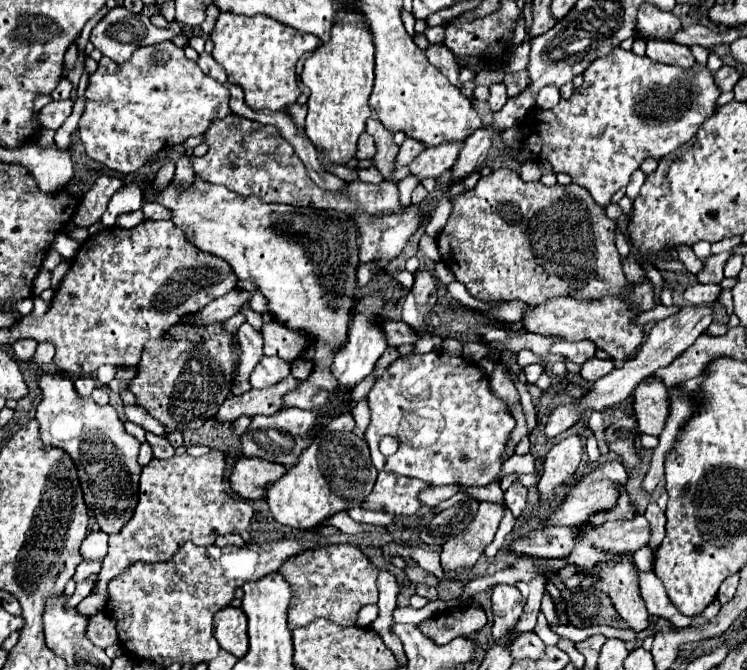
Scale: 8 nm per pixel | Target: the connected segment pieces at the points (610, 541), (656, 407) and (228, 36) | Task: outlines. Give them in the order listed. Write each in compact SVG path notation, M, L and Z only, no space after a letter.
M636 516L634 520L622 522L606 522L596 530L588 532L586 538L604 552L636 552L648 546L650 540L650 524L644 516Z
M644 380L634 390L634 416L640 434L660 436L668 418L668 388L660 380Z
M222 12L210 34L214 42L212 56L226 68L228 82L242 86L246 104L254 110L284 110L300 96L296 62L306 50L314 50L320 44L318 36L296 32L278 20L268 16L238 16Z

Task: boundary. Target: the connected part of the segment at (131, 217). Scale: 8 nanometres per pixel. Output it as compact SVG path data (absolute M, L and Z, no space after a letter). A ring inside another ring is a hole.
M142 210L126 212L126 214L122 214L122 216L116 220L116 226L118 226L118 228L134 228L134 226L138 226L142 220L144 220Z

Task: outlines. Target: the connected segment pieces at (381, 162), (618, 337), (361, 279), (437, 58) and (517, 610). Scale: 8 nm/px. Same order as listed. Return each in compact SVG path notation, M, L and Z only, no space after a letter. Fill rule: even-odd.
M370 118L368 124L366 124L366 132L374 138L376 142L376 154L374 154L374 166L380 170L380 174L384 178L390 178L392 176L392 170L394 170L394 156L398 152L398 146L394 144L392 140L392 132L388 132L380 120L376 118Z
M650 280L632 284L632 300L636 304L636 310L628 310L618 296L604 296L600 300L580 300L580 298L558 296L530 308L522 318L522 330L542 334L542 336L552 336L564 342L592 340L596 348L604 350L612 360L622 362L622 360L628 360L628 356L632 356L644 342L644 328L632 322L636 316L656 306L654 286L650 284Z
M374 263L370 264L360 264L357 269L357 287L363 288L366 286L371 277L375 275L377 268Z
M430 44L430 48L426 50L426 58L430 60L432 66L436 66L456 88L462 88L462 82L458 80L458 72L460 66L454 60L454 54L444 46L444 44Z
M496 584L492 590L492 612L494 612L494 626L492 634L494 640L502 638L510 628L516 624L524 610L526 600L522 598L520 590L508 584Z

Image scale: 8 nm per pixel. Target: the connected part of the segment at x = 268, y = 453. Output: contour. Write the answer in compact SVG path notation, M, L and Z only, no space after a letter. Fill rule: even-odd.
M292 406L282 408L274 416L254 416L246 432L240 436L242 454L272 460L282 466L292 466L296 462L296 456L312 442L312 436L308 436L308 430L314 426L316 418L318 414L314 410L300 410Z

